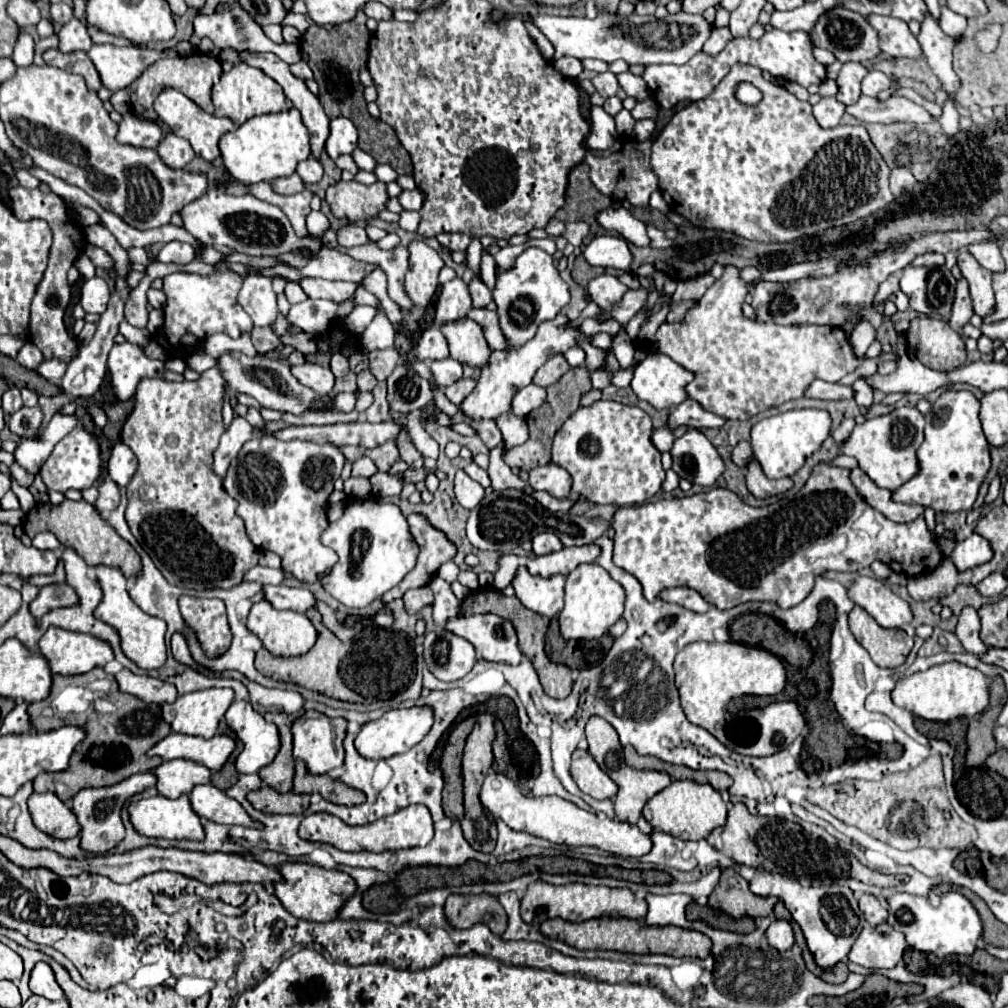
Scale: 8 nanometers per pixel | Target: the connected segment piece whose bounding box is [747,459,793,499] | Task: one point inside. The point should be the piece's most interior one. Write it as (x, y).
(760, 486)

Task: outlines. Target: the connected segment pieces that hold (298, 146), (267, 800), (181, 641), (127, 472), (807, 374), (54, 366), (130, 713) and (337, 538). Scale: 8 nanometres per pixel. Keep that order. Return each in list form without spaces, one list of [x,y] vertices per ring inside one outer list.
[[[295,107],[281,113],[251,117],[237,131],[221,137],[219,149],[231,177],[247,185],[259,181],[273,181],[277,177],[289,177],[295,173],[297,163],[309,159],[311,155],[309,131],[301,123],[301,113]]]
[[[269,785],[247,795],[251,805],[263,813],[303,813],[309,809],[309,795],[299,793],[277,793]]]
[[[175,633],[171,637],[171,653],[173,653],[173,657],[177,661],[181,661],[181,663],[185,663],[189,667],[195,665],[193,657],[191,657],[191,651],[189,651],[189,645],[187,645],[187,639],[185,639],[183,633]]]
[[[121,441],[115,443],[113,451],[111,451],[111,457],[109,457],[107,471],[109,471],[109,477],[119,487],[125,487],[131,481],[131,477],[135,475],[135,471],[137,471],[137,457],[135,457],[135,453],[125,443],[121,443]]]
[[[733,265],[725,267],[725,273],[705,291],[699,305],[687,311],[685,323],[663,323],[651,339],[651,351],[665,353],[685,369],[695,373],[695,379],[687,385],[691,399],[699,401],[705,409],[727,417],[727,419],[749,419],[759,411],[781,405],[789,399],[803,397],[805,389],[815,379],[839,381],[847,373],[853,373],[865,357],[857,357],[847,333],[841,327],[831,325],[773,325],[757,323],[741,313],[745,295],[749,293],[747,281],[739,277],[739,269]]]
[[[51,359],[51,361],[43,361],[39,367],[37,367],[37,373],[43,375],[47,381],[51,383],[61,383],[61,377],[65,375],[67,371],[67,363],[61,361],[61,359]]]
[[[93,669],[99,671],[101,679],[109,679],[113,683],[111,691],[109,691],[109,701],[119,707],[113,713],[97,713],[97,711],[87,711],[87,713],[69,713],[69,715],[61,715],[59,711],[51,709],[51,703],[55,699],[55,695],[59,693],[59,689],[53,689],[53,693],[39,701],[39,703],[31,703],[29,713],[33,719],[33,725],[39,731],[49,731],[49,729],[57,729],[61,725],[79,725],[87,731],[85,741],[81,741],[75,749],[75,753],[71,755],[71,765],[67,771],[61,773],[41,773],[35,777],[33,785],[35,791],[45,793],[51,791],[55,793],[61,801],[69,803],[73,795],[77,795],[81,789],[85,787],[107,787],[107,785],[115,785],[135,773],[147,771],[147,751],[157,745],[157,741],[165,739],[171,733],[171,727],[163,721],[161,717],[161,707],[159,705],[151,705],[145,703],[129,693],[121,693],[115,685],[115,679],[111,675],[107,675],[103,669]]]
[[[375,495],[351,499],[343,515],[329,523],[321,535],[321,543],[331,547],[339,555],[339,561],[319,581],[335,599],[351,609],[363,609],[375,599],[381,599],[385,591],[395,587],[413,569],[419,555],[419,545],[413,541],[401,509]]]

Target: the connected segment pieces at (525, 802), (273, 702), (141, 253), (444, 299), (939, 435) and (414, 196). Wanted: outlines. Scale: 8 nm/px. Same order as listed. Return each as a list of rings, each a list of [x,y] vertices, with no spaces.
[[[489,771],[481,789],[481,803],[493,815],[501,817],[511,829],[527,831],[531,835],[543,837],[551,843],[565,843],[565,845],[591,845],[599,847],[601,851],[619,855],[619,857],[643,857],[653,849],[653,841],[649,833],[643,833],[637,825],[629,825],[627,821],[619,819],[599,819],[595,813],[579,809],[575,803],[569,803],[561,797],[525,797],[519,787],[505,777],[503,773]]]
[[[235,675],[235,679],[243,681],[251,693],[251,703],[259,713],[267,711],[283,711],[283,713],[295,713],[303,707],[305,699],[297,691],[287,689],[269,689],[255,681],[249,681],[245,675]]]
[[[135,247],[129,249],[129,259],[131,259],[133,263],[143,263],[143,265],[151,265],[151,263],[157,261],[157,259],[151,259],[145,249],[135,249]]]
[[[455,277],[453,281],[441,287],[441,293],[437,297],[435,325],[465,317],[469,309],[471,309],[471,297],[469,297],[467,283],[461,277]]]
[[[945,391],[925,415],[925,441],[917,451],[919,475],[893,491],[893,499],[901,503],[919,503],[941,511],[969,511],[977,499],[991,459],[989,443],[979,421],[979,399],[969,391]]]
[[[403,189],[399,195],[399,203],[403,209],[421,209],[423,201],[425,201],[425,195],[421,189],[413,189],[413,191]]]

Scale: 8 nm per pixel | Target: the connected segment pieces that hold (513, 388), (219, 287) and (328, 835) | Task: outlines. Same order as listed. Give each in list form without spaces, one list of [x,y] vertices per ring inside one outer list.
[[[557,315],[553,321],[545,321],[539,325],[537,335],[527,341],[525,345],[517,349],[505,349],[505,351],[493,351],[489,357],[489,363],[481,369],[481,377],[477,381],[477,387],[471,391],[471,395],[461,403],[461,409],[471,417],[471,419],[495,419],[501,413],[507,413],[511,409],[511,399],[513,395],[527,387],[535,375],[535,371],[555,353],[565,353],[569,347],[579,343],[579,339],[591,341],[591,337],[585,337],[579,329],[573,329],[567,325],[565,315]]]
[[[215,269],[209,275],[195,273],[171,273],[163,277],[163,293],[169,305],[165,307],[165,325],[161,329],[161,345],[167,349],[179,349],[181,337],[193,333],[197,337],[209,337],[213,333],[227,333],[239,339],[243,333],[251,333],[253,321],[245,309],[237,303],[237,293],[243,285],[243,277],[231,269]]]
[[[409,805],[405,809],[399,809],[393,815],[381,817],[367,825],[345,825],[339,817],[333,817],[329,813],[313,813],[307,815],[299,827],[299,835],[307,841],[319,841],[329,843],[341,851],[395,851],[395,849],[407,849],[407,847],[423,847],[433,839],[433,821],[431,813],[425,805]]]

